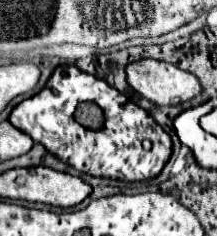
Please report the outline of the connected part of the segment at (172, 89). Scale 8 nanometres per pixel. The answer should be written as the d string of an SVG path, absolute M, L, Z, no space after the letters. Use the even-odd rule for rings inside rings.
M137 59L125 67L127 83L155 105L167 107L199 95L199 79L177 65L157 59Z

